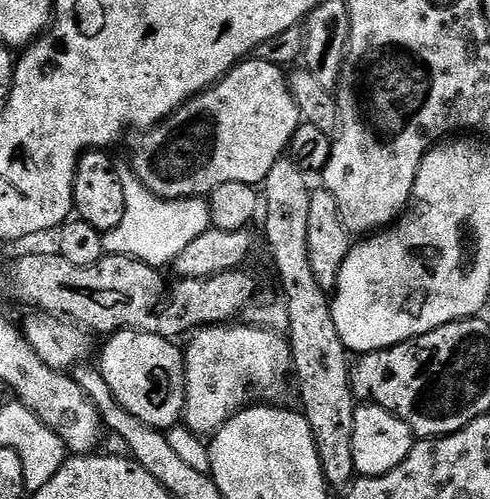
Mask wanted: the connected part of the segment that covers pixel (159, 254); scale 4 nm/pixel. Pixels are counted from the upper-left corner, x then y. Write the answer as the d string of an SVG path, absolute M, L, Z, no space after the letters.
M116 164L125 192L125 212L119 225L103 237L106 254L127 255L141 260L150 267L166 268L191 245L201 233L212 226L208 200L197 198L164 199L154 194L137 177L130 164Z

